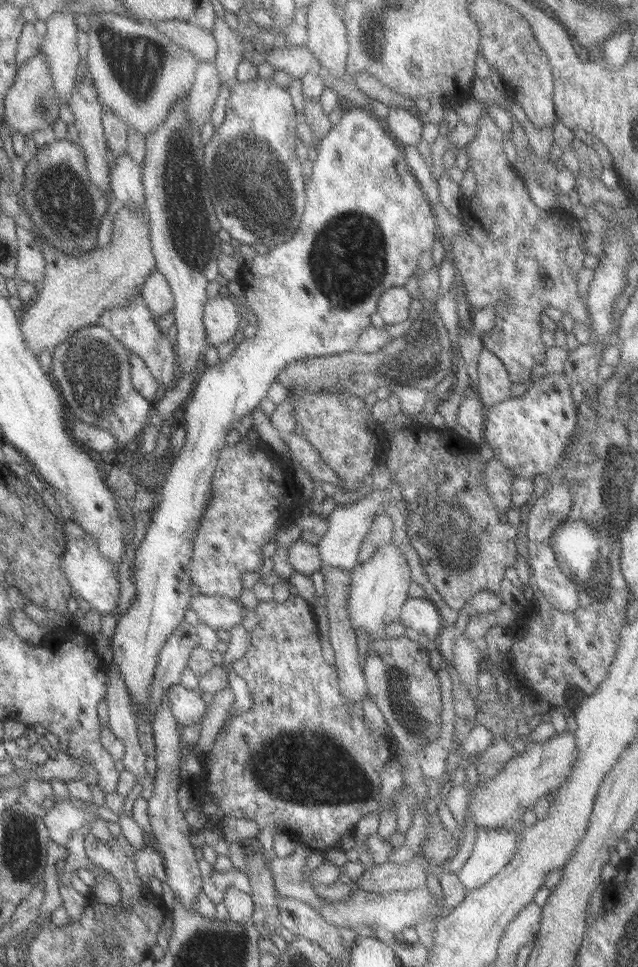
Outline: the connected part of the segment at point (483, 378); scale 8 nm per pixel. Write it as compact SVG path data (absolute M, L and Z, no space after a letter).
M487 349L478 355L478 397L485 411L512 398L512 382L502 362Z

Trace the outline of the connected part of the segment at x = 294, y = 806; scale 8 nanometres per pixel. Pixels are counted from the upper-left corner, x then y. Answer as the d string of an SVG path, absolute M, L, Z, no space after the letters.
M291 595L284 602L262 602L253 610L258 617L258 623L250 632L250 646L246 654L238 661L231 663L238 676L241 676L247 683L252 697L252 706L248 710L241 710L230 715L217 734L214 746L205 754L201 755L203 767L200 776L206 778L206 790L216 799L216 805L224 816L228 818L252 820L258 824L260 831L264 828L270 829L274 835L287 835L294 842L300 842L308 846L308 849L316 852L326 852L333 847L340 847L340 841L344 836L352 836L356 824L368 814L376 812L378 816L384 812L397 810L392 804L393 799L384 799L381 795L380 773L388 760L394 758L394 751L391 748L388 738L382 738L378 733L369 731L364 721L364 710L362 704L347 705L341 695L339 685L339 674L335 665L331 665L324 660L322 647L320 646L319 630L315 625L312 613L312 605L301 596Z

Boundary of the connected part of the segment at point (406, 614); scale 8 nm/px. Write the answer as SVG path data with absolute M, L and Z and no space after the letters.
M409 597L404 602L399 621L429 640L436 640L444 621L435 604L426 598Z

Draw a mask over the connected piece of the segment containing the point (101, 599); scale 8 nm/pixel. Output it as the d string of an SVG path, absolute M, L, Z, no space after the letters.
M68 519L62 525L65 549L60 566L64 578L68 581L71 589L82 600L86 600L93 610L102 615L113 614L113 610L118 606L120 594L118 571L111 564L111 560L107 560L107 557L99 551L95 545L95 540L87 532L84 532L79 524Z

